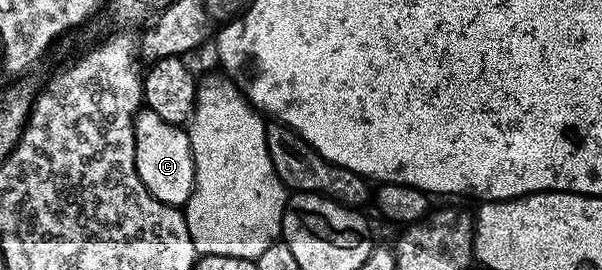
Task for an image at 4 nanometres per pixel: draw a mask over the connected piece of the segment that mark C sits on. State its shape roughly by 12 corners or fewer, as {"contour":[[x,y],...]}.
{"contour":[[141,109],[136,172],[158,201],[183,208],[194,185],[188,132]]}

